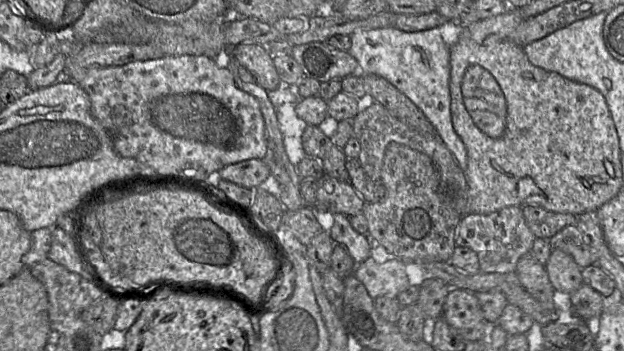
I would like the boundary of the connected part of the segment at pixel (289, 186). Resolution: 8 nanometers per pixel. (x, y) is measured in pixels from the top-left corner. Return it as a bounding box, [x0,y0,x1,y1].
[226,62,305,210]

